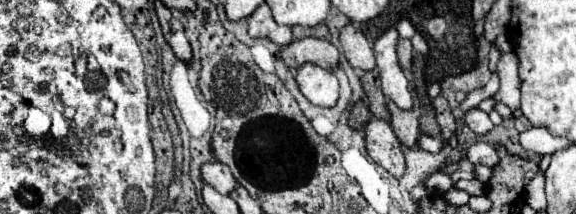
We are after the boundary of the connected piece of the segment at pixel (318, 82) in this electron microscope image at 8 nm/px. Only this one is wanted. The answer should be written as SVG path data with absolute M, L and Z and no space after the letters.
M302 65L296 71L296 83L312 105L332 107L338 101L338 79L318 65Z

